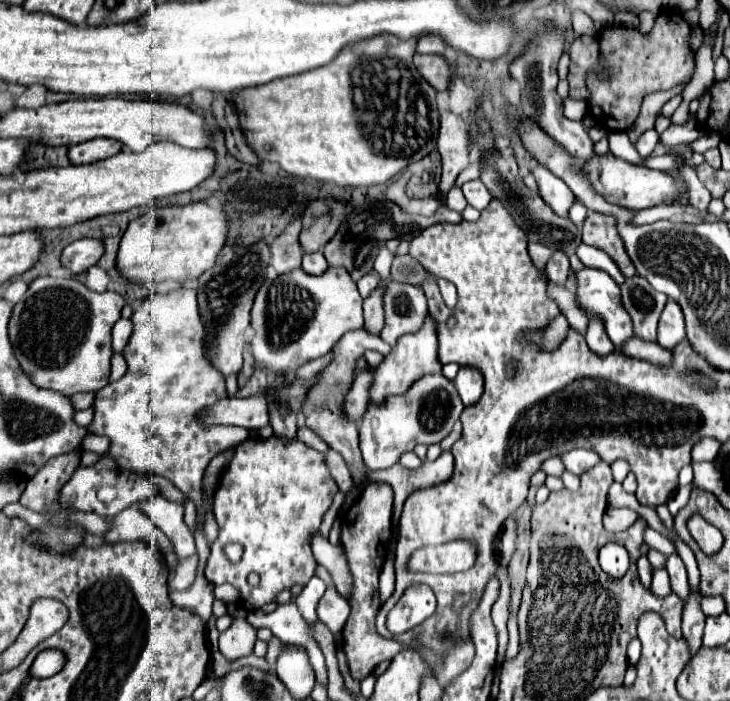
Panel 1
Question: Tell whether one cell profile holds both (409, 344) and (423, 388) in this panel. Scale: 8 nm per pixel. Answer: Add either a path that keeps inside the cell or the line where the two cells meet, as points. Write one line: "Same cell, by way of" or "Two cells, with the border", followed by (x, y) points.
Two cells, with the border (369, 406), (382, 406), (389, 398), (406, 394), (413, 385), (413, 382), (418, 381), (418, 379), (429, 374), (441, 373)

